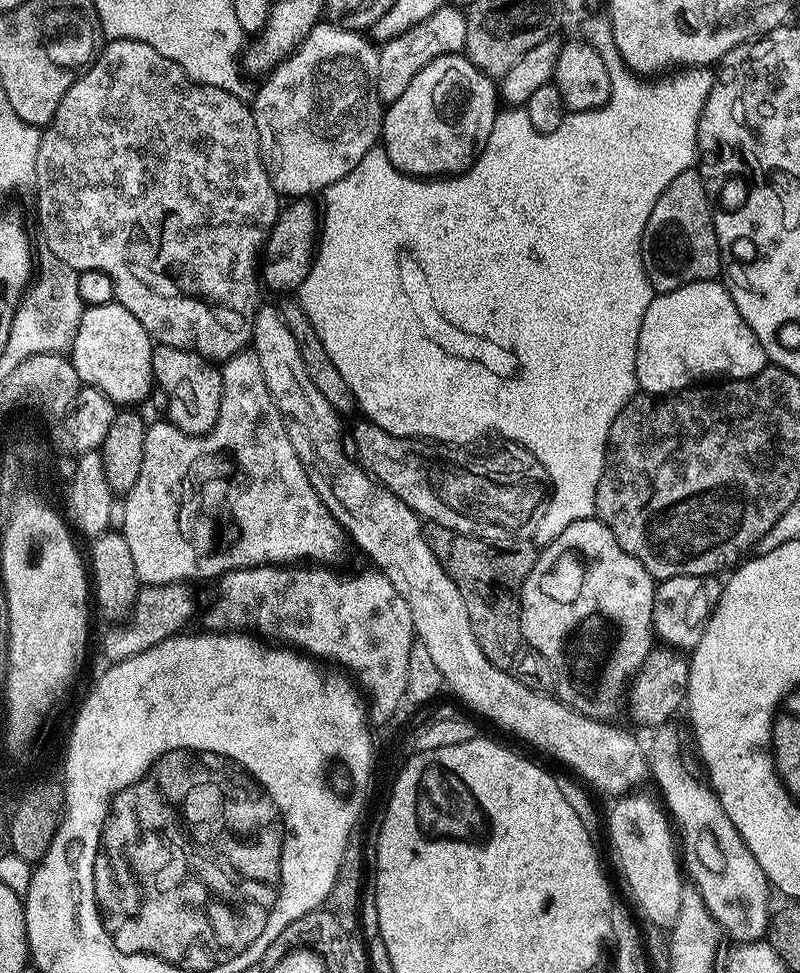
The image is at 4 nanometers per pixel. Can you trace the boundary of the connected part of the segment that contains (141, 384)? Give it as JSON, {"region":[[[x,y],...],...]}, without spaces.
{"region":[[[111,302],[85,307],[72,340],[70,359],[81,385],[102,390],[118,406],[140,406],[154,392],[152,350],[154,341],[130,310]]]}

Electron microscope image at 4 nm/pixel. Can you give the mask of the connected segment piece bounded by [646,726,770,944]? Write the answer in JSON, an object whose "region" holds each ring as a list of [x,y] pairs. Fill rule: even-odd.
{"region":[[[672,726],[661,727],[656,734],[657,736],[652,740],[652,749],[649,747],[646,752],[650,780],[660,787],[660,792],[664,795],[663,807],[678,829],[678,840],[682,845],[682,864],[686,869],[687,879],[691,883],[692,880],[696,883],[693,884],[695,891],[699,892],[709,915],[715,920],[717,928],[725,937],[730,936],[738,944],[757,943],[765,937],[770,928],[768,875],[762,870],[762,866],[758,866],[758,862],[750,854],[738,830],[734,830],[734,822],[726,818],[726,810],[722,810],[720,799],[716,797],[711,787],[695,788],[688,781],[688,776],[684,773],[684,764],[680,761],[680,742]]]}

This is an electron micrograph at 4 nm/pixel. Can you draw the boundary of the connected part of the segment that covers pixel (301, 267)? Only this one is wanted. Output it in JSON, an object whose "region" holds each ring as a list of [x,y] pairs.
{"region":[[[308,198],[293,199],[291,203],[289,203],[292,205],[290,205],[289,208],[287,205],[287,207],[285,207],[283,211],[281,211],[280,217],[278,217],[278,219],[274,222],[274,226],[270,230],[270,234],[268,235],[267,240],[264,241],[264,247],[262,249],[262,284],[265,289],[267,289],[266,287],[268,287],[269,290],[272,292],[284,292],[280,294],[288,294],[291,293],[288,292],[291,290],[291,288],[292,291],[299,289],[300,284],[306,278],[306,274],[308,273],[308,271],[310,270],[310,266],[312,265],[312,258],[316,250],[316,245],[318,243],[318,208],[317,205],[315,208],[315,206],[311,204],[312,202],[313,201]]]}

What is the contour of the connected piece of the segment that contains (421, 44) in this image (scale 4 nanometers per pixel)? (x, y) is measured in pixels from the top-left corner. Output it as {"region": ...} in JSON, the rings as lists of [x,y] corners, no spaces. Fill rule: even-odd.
{"region":[[[455,6],[434,10],[430,18],[398,34],[398,38],[383,41],[379,49],[380,61],[378,62],[378,88],[381,100],[385,102],[397,100],[405,92],[406,86],[410,86],[411,80],[426,66],[430,66],[434,58],[463,53],[465,42],[466,18],[464,12],[456,9]]]}

